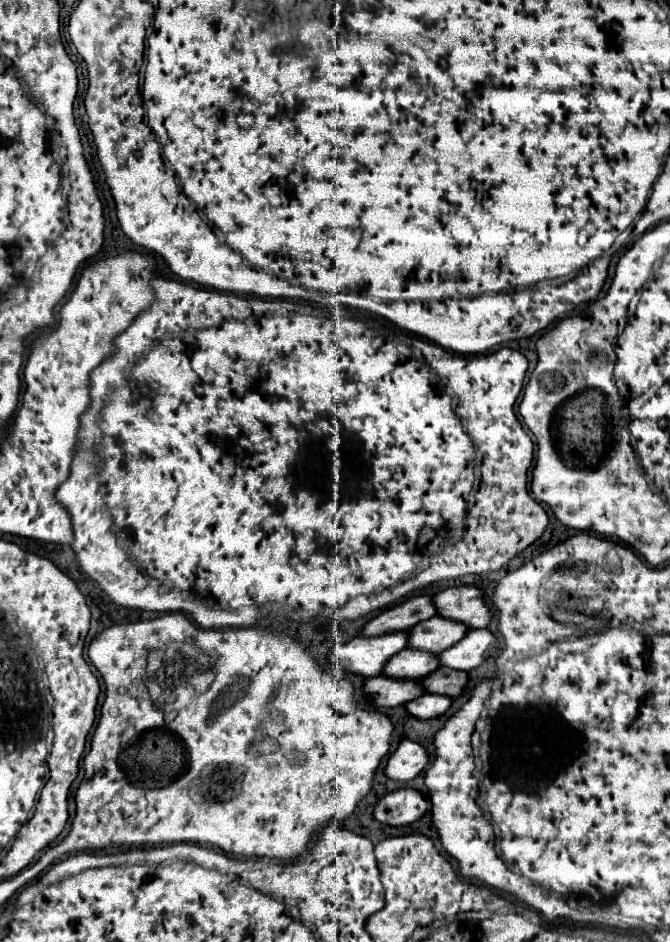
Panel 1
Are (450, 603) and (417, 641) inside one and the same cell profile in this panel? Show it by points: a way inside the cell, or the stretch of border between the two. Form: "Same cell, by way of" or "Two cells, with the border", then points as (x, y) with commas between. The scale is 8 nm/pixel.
Two cells, with the border (438, 614), (441, 617), (447, 617), (447, 619), (461, 621), (461, 623), (468, 625), (470, 629)

